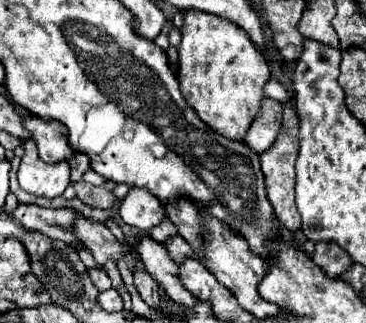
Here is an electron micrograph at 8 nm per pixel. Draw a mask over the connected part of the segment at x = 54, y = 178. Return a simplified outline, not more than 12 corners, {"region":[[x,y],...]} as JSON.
{"region":[[26,139],[18,169],[20,187],[58,197],[70,185],[66,161],[44,163]]}

